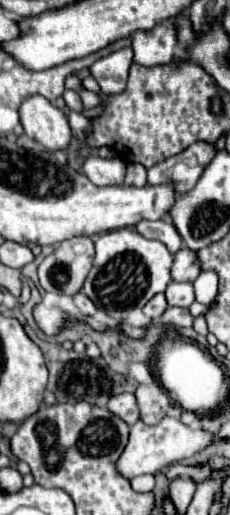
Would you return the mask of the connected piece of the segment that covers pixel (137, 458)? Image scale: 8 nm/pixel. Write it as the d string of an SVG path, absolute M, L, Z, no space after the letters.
M172 416L162 418L162 422L158 422L158 426L146 426L142 420L138 420L134 426L130 426L130 440L128 440L128 446L124 448L122 456L116 462L116 472L126 480L130 480L134 476L142 476L142 474L155 475L162 469L162 466L168 466L185 457L193 456L204 446L208 446L212 440L214 440L212 434L208 434L204 430L190 430L178 418L172 418Z

